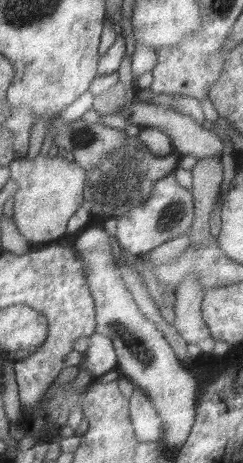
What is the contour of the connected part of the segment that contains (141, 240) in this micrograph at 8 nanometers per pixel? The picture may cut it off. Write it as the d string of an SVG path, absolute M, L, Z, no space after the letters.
M174 172L166 175L157 181L147 201L118 219L117 238L122 248L138 256L140 253L151 252L176 236L188 235L195 214L195 200L192 191L181 186Z

